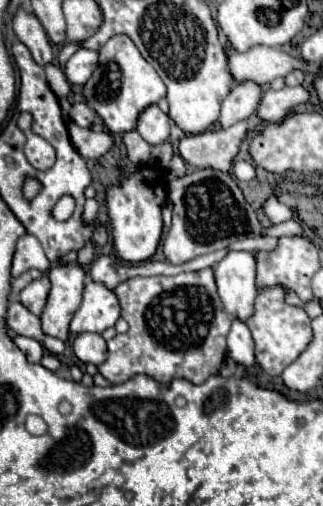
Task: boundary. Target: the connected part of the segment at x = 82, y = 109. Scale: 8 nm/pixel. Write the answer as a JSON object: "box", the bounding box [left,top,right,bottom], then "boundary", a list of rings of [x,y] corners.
{"box":[70,103,94,127],"boundary":[[[74,103],[72,111],[70,111],[70,119],[78,127],[90,127],[94,121],[94,111],[86,103]]]}

